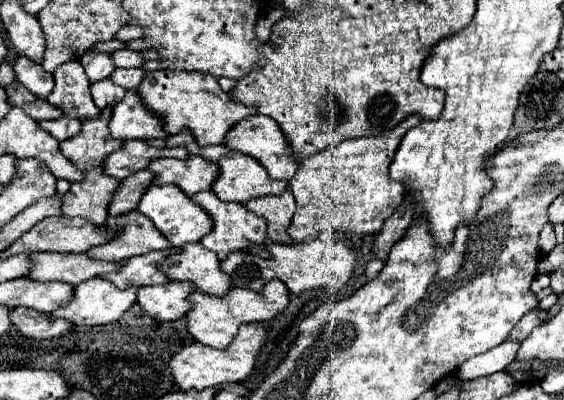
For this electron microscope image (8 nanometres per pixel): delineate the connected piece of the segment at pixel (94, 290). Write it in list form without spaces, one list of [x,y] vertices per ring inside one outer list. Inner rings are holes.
[[[90,278],[74,286],[72,300],[48,314],[50,320],[64,318],[78,326],[116,322],[136,300],[136,288],[120,290],[102,278]]]

